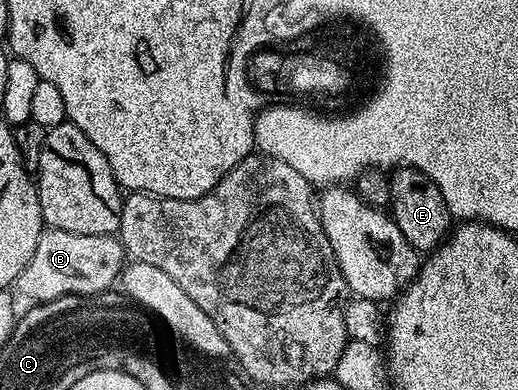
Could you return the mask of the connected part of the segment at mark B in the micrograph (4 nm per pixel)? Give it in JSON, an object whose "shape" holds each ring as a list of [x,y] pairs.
{"shape":[[[45,228],[39,237],[34,257],[16,282],[31,302],[44,302],[63,295],[89,295],[113,286],[126,266],[124,244],[116,235],[79,235]]]}

